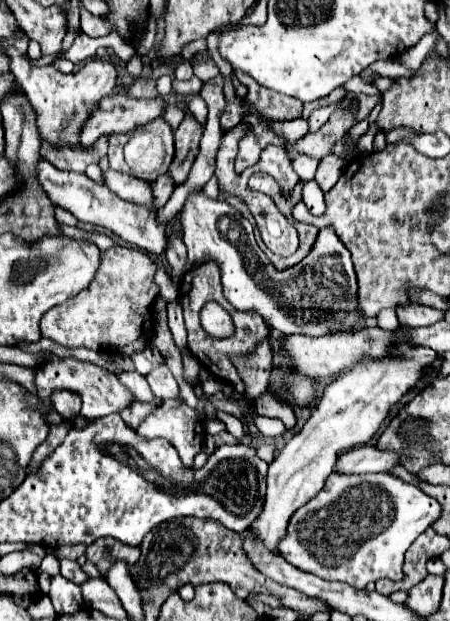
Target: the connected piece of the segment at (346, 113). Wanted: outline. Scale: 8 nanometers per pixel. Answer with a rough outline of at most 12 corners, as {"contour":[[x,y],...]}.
{"contour":[[347,91],[329,121],[293,145],[293,153],[329,155],[379,95]]}

